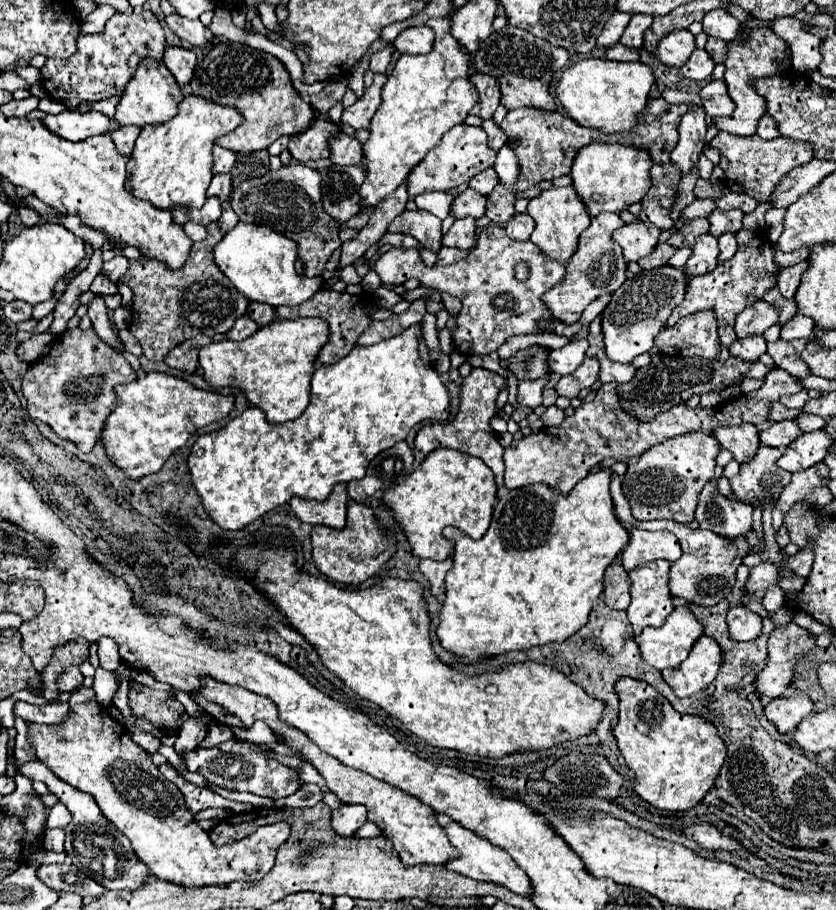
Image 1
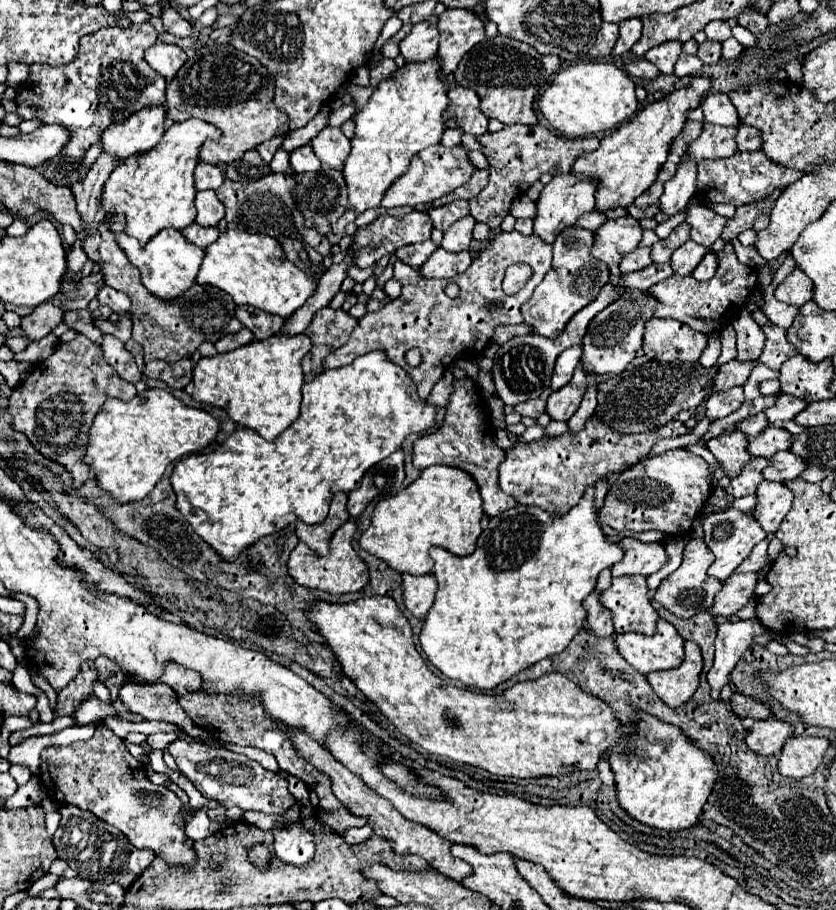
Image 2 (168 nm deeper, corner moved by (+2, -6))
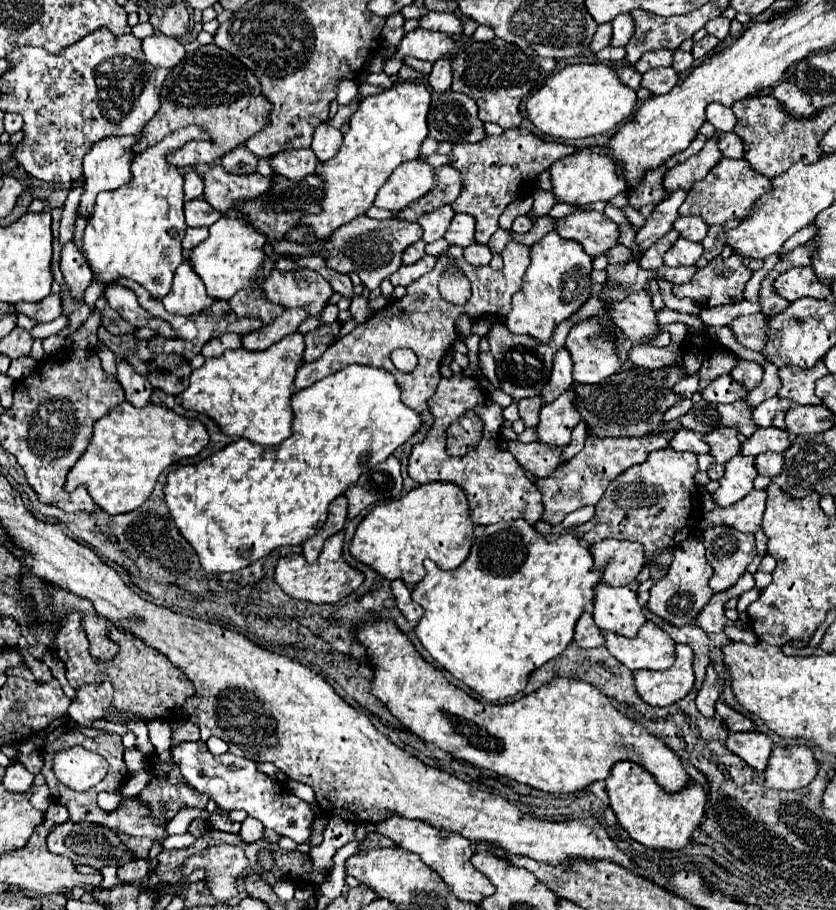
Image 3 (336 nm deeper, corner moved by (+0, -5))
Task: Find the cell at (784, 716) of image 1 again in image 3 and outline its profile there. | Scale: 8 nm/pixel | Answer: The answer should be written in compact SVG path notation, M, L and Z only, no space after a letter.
M744 732L744 734L730 734L726 738L726 748L740 756L748 766L756 772L762 772L768 764L768 754L772 752L772 740L760 732Z

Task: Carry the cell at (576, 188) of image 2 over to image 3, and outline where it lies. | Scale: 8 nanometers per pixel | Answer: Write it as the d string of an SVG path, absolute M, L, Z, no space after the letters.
M594 144L594 146L586 146L582 150L576 150L572 156L558 160L550 168L552 184L554 184L552 192L558 198L558 202L592 204L598 200L608 200L608 196L614 198L616 194L626 192L628 184L624 180L624 168L612 154L608 154L608 150L604 146L606 144Z

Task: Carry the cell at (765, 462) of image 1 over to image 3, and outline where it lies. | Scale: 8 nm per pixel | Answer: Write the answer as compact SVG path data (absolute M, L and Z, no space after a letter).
M734 456L724 470L724 476L718 480L720 486L718 490L712 494L712 500L718 506L732 506L734 502L738 502L740 498L744 498L746 494L750 494L754 490L752 482L756 478L756 466L754 466L754 458L752 456Z

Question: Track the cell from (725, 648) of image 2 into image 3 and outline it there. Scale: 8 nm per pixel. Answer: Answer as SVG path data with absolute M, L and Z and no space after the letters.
M708 666L706 680L696 696L696 708L702 716L706 716L706 718L714 716L714 704L716 704L720 692L722 692L722 680L716 676L714 666Z

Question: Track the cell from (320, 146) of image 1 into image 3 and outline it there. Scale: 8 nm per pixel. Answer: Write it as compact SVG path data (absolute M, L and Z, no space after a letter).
M292 150L270 158L270 168L274 170L274 174L280 174L288 180L300 180L308 174L314 174L316 164L318 160L312 150Z

